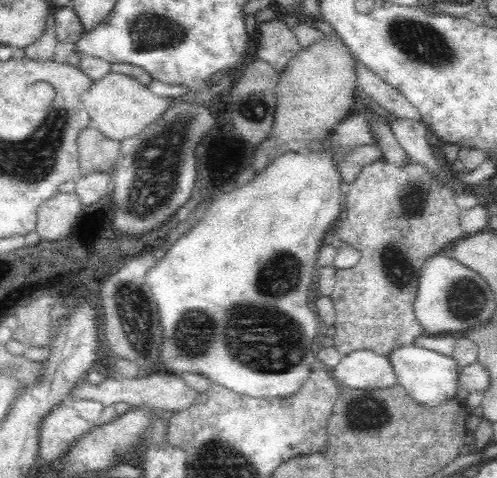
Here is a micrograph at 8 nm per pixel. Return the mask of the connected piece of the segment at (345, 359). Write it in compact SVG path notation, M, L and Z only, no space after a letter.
M355 350L343 355L342 360L330 371L335 382L342 389L383 389L397 384L396 373L387 356L372 350Z

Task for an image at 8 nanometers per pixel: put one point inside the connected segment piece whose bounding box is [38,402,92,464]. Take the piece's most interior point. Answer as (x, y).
(63, 425)

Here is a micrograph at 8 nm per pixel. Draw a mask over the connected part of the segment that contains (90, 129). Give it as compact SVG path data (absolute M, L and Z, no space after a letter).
M92 122L78 134L77 145L81 176L108 172L121 151L121 142L104 136Z

